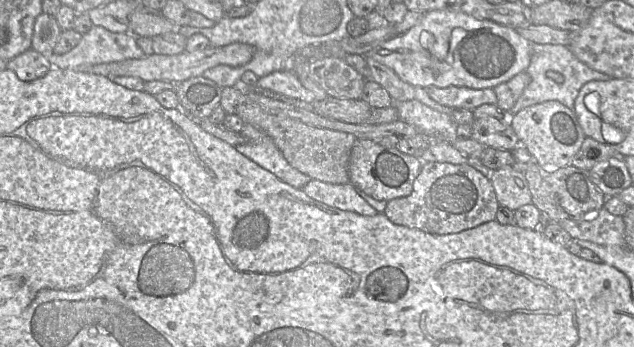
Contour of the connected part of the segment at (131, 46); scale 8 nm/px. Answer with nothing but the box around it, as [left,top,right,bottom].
[44,25,145,69]

